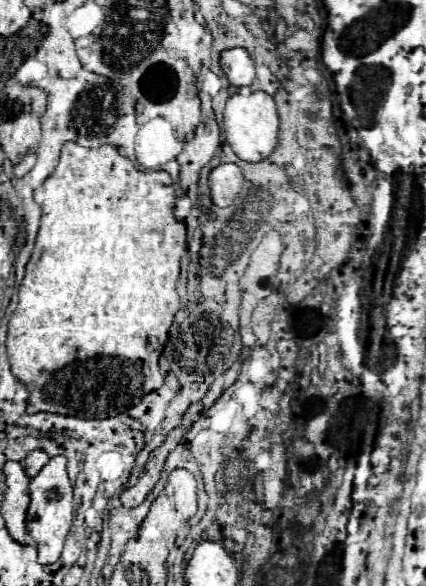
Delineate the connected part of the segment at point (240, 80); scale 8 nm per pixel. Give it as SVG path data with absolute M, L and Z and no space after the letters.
M230 48L220 54L220 68L232 86L250 86L254 80L254 60L244 48Z

